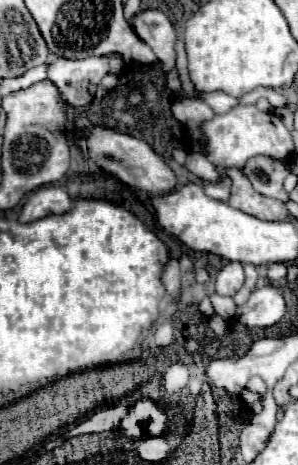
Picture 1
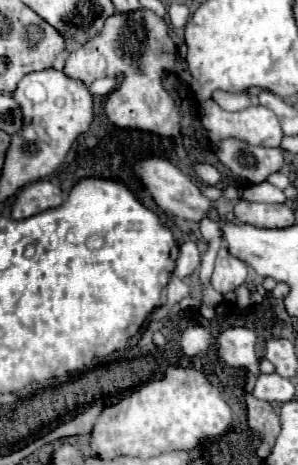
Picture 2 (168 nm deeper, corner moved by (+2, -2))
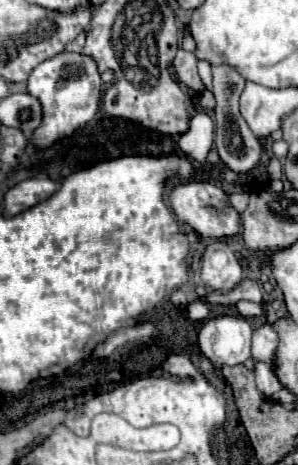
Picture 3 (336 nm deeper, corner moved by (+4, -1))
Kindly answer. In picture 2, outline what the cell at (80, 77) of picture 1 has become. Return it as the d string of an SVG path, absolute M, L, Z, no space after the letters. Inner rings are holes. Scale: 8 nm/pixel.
M149 9L133 13L115 13L103 25L103 31L71 53L65 73L73 79L93 83L99 77L121 77L115 91L107 95L107 117L117 127L141 129L165 137L179 137L181 113L169 91L163 87L163 73L177 67L177 45L171 39L167 21Z

